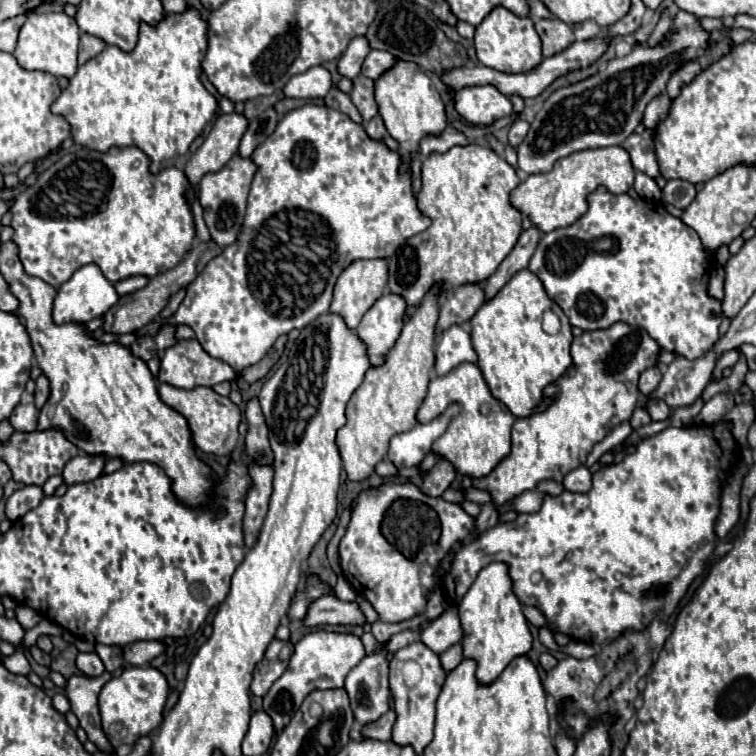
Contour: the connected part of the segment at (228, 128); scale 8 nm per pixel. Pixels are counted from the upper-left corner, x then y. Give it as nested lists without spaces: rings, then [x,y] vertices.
[[[221,113],[211,129],[211,133],[205,137],[203,145],[189,157],[185,175],[191,181],[189,199],[193,199],[193,189],[197,187],[199,179],[209,171],[219,171],[231,155],[237,153],[239,141],[243,133],[247,131],[247,117],[243,113]]]

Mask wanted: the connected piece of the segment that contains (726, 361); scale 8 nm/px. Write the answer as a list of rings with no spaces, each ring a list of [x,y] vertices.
[[[727,351],[727,353],[723,353],[721,359],[716,363],[713,371],[713,378],[717,381],[722,379],[723,369],[725,369],[725,367],[733,367],[733,365],[737,363],[737,359],[739,359],[739,353],[737,353],[737,351]]]

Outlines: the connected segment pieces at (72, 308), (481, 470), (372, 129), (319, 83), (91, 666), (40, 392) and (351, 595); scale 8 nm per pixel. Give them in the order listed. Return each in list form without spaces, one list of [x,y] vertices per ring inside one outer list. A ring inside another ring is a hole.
[[[89,263],[81,269],[77,269],[73,273],[73,277],[59,287],[55,303],[53,303],[53,319],[55,319],[55,323],[69,323],[69,321],[87,323],[99,315],[105,315],[117,303],[117,299],[119,297],[117,297],[115,287],[103,277],[101,269],[95,263]]]
[[[461,363],[459,367],[455,367],[455,371],[447,373],[445,377],[435,377],[431,381],[427,397],[423,399],[417,411],[417,421],[425,423],[425,421],[435,419],[453,401],[461,403],[461,413],[455,415],[455,419],[451,419],[447,433],[435,441],[433,451],[449,459],[459,473],[469,475],[469,477],[483,477],[491,473],[493,467],[509,455],[511,427],[515,423],[515,417],[501,401],[497,401],[491,395],[485,383],[485,377],[475,363]]]
[[[375,115],[367,125],[365,125],[365,131],[367,135],[371,135],[371,139],[383,139],[383,135],[387,133],[385,125],[383,125],[383,119],[379,115]]]
[[[311,67],[305,73],[293,75],[285,85],[283,93],[287,97],[297,97],[297,99],[315,99],[315,97],[325,97],[331,87],[333,87],[331,73],[325,67]]]
[[[95,651],[93,653],[79,653],[77,655],[77,667],[81,673],[85,673],[89,677],[97,677],[105,671],[103,661],[99,659],[99,655]]]
[[[41,375],[37,379],[37,389],[35,389],[35,405],[37,407],[43,407],[43,403],[49,399],[49,383],[47,383],[47,377]]]
[[[339,577],[337,587],[335,587],[335,595],[337,595],[337,599],[341,599],[341,601],[355,601],[355,597],[357,597],[357,593],[353,591],[353,587],[347,583],[345,577]]]

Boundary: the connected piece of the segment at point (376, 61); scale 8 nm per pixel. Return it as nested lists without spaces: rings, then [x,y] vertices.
[[[371,49],[371,53],[363,61],[361,75],[369,77],[369,79],[377,79],[383,71],[387,71],[387,67],[391,67],[391,63],[395,63],[395,59],[393,59],[393,55],[389,51]]]

